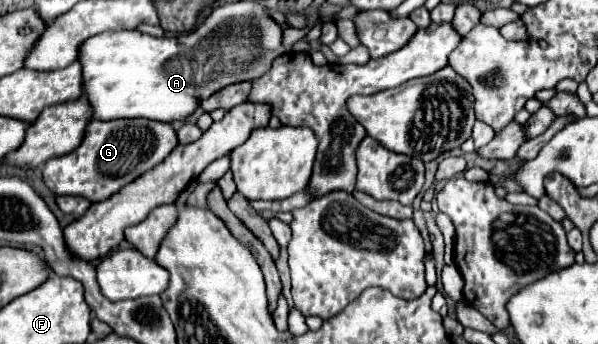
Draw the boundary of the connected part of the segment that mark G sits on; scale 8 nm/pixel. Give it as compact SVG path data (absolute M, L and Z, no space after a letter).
M134 118L134 120L92 120L82 144L44 164L44 184L54 194L82 196L90 202L110 198L114 192L134 182L138 176L160 164L178 144L172 124Z

